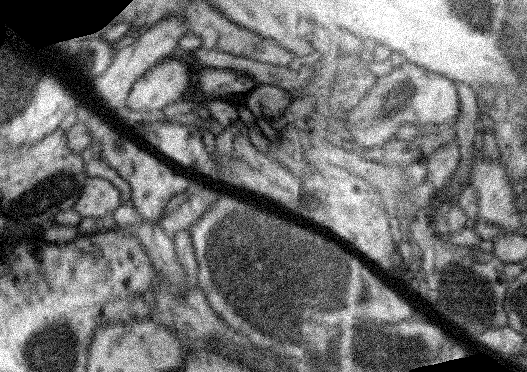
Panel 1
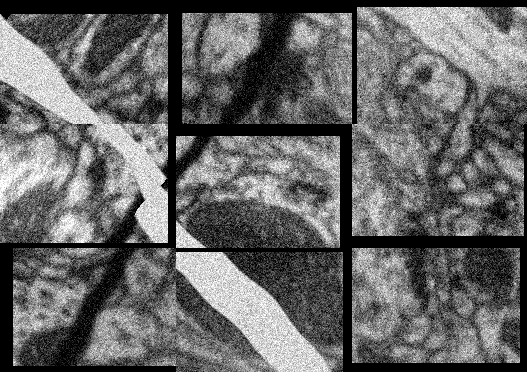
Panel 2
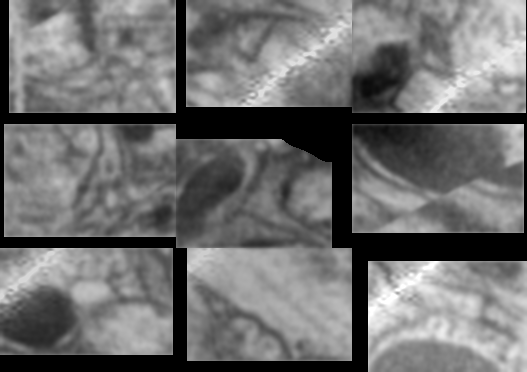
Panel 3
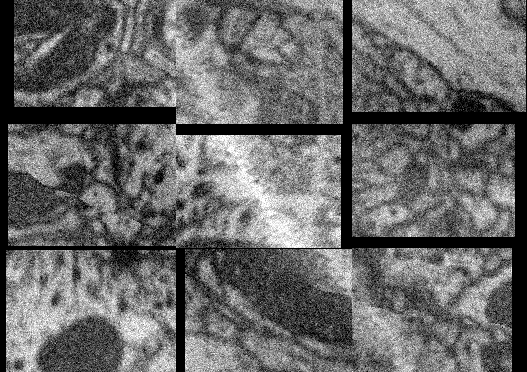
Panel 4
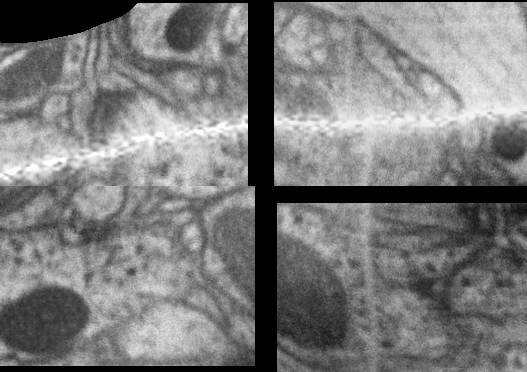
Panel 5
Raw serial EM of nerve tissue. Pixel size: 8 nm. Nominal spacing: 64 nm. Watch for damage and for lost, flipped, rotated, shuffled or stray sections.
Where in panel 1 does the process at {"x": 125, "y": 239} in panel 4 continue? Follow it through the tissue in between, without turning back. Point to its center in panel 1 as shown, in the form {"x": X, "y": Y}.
{"x": 100, "y": 198}

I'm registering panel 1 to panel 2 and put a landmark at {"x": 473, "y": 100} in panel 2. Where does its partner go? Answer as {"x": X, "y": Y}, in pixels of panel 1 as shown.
{"x": 471, "y": 110}

